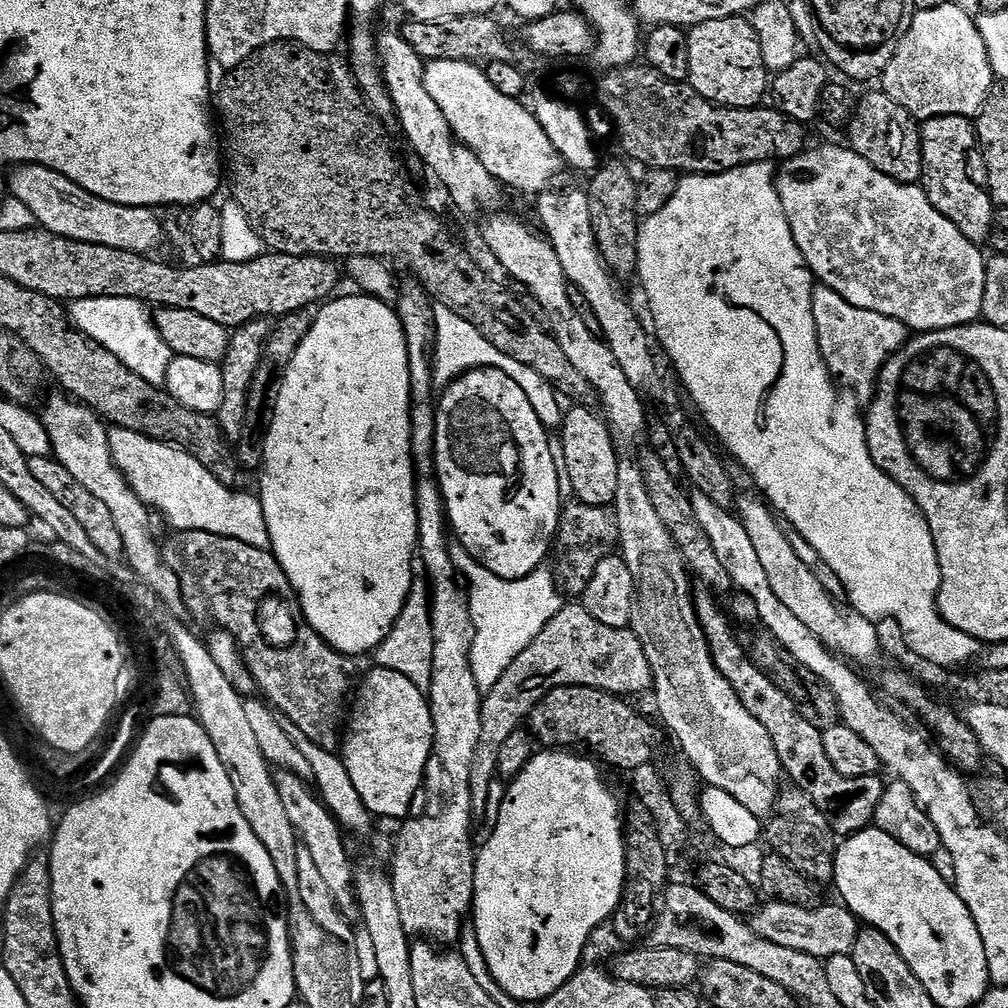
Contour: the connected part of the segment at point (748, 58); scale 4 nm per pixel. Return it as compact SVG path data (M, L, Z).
M731 16L702 22L688 32L690 62L687 79L713 104L722 104L726 108L755 108L763 101L760 99L770 92L770 73L762 48L751 19Z

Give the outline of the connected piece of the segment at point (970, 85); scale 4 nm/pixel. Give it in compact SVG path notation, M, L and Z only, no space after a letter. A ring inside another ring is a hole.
M945 2L937 8L917 11L912 18L908 33L902 38L894 58L882 73L883 91L890 93L898 102L906 105L920 118L933 116L971 116L975 117L988 103L988 97L994 91L994 73L992 59L988 53L988 44L980 33L977 17L971 16L964 8L952 2Z

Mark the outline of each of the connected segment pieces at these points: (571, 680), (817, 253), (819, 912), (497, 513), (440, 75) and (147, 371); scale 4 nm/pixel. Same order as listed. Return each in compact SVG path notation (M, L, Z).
M565 603L497 684L487 689L482 724L485 741L493 746L504 744L510 734L521 731L520 723L531 717L538 702L561 686L590 686L625 698L636 698L639 692L646 691L652 684L654 660L641 633L630 629L606 623L587 603Z
M820 144L817 148L809 146L787 161L783 168L778 178L778 186L784 197L784 208L788 212L788 219L792 221L792 232L797 236L797 240L804 251L804 257L809 265L815 266L817 269L820 267L825 268L828 272L833 272L844 283L842 291L850 303L859 308L874 310L880 314L898 318L902 323L908 325L909 329L915 330L917 333L937 332L939 328L975 324L981 319L984 311L986 278L988 277L986 256L980 253L980 248L976 245L979 243L969 236L947 211L941 210L938 204L938 209L936 209L935 202L919 188L921 186L919 183L895 180L892 176L886 175L881 168L874 167L855 148L851 146L843 148L840 144Z
M773 899L771 903L765 903L751 917L751 926L758 935L770 942L778 942L780 946L802 950L804 954L810 954L825 962L835 956L852 956L855 953L856 943L859 942L862 933L862 924L856 913L843 903L825 902L819 908L794 906L777 899Z
M500 367L476 368L464 375L457 377L447 385L448 393L444 396L444 408L448 411L448 432L452 435L452 464L456 469L452 476L456 479L456 496L460 499L460 520L468 531L474 547L480 551L479 559L482 564L494 574L504 579L522 579L530 575L545 563L548 551L553 551L554 541L560 530L560 518L562 515L562 503L560 504L560 476L562 480L562 468L558 463L558 456L552 453L552 444L548 441L549 429L540 420L539 414L531 404L527 387L511 371Z
M433 60L427 65L425 69L425 80L428 83L428 89L430 90L432 97L438 102L440 109L446 114L446 118L450 122L452 131L457 139L467 144L469 148L473 148L475 152L480 156L480 160L486 166L486 170L490 170L490 174L495 176L497 180L503 182L505 185L514 184L516 187L521 188L524 192L540 192L543 193L548 183L566 167L566 160L561 155L559 149L556 148L555 142L548 136L548 131L540 124L540 119L537 113L531 108L528 109L526 105L520 104L521 102L517 97L507 96L494 84L490 77L488 77L487 71L481 65L471 64L469 60Z
M93 296L91 300L75 301L74 319L84 332L122 358L125 364L138 369L141 376L160 378L156 376L165 375L170 348L154 323L153 313L151 316L144 308L147 308L145 301L130 296Z

